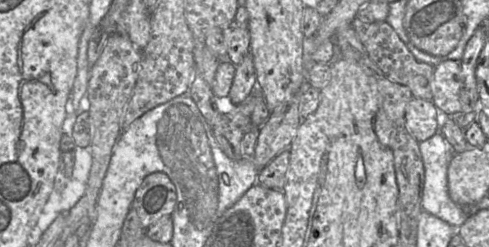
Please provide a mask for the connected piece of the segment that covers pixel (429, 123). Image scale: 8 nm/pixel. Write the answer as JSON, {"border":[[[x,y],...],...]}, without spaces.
{"border":[[[412,97],[405,108],[405,126],[418,141],[432,137],[438,129],[438,109],[431,100]]]}

